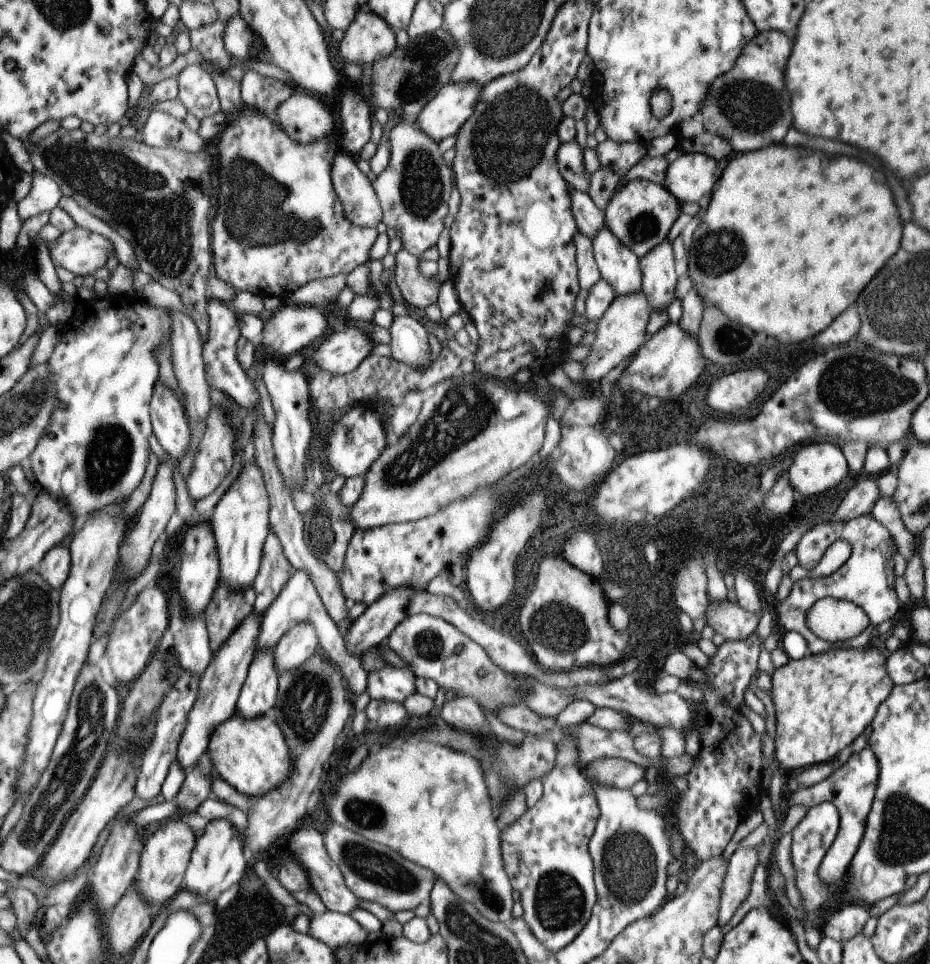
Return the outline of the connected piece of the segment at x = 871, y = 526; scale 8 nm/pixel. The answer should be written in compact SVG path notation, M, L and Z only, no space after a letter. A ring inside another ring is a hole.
M870 514L856 519L848 520L844 523L819 523L806 532L799 542L795 545L797 564L805 570L815 568L815 565L821 560L825 549L834 540L845 540L849 542L851 554L845 562L829 575L823 575L817 578L798 579L792 582L787 596L779 603L775 604L773 610L774 624L778 624L783 630L797 632L806 642L806 647L811 653L822 653L827 650L823 646L824 640L817 640L817 637L807 628L807 611L823 597L833 597L834 599L843 599L851 601L863 609L867 615L868 625L863 632L860 632L855 638L841 642L841 644L831 644L835 648L843 649L862 649L874 629L885 620L891 621L897 614L900 603L893 590L894 575L892 562L891 538L888 530L879 524Z

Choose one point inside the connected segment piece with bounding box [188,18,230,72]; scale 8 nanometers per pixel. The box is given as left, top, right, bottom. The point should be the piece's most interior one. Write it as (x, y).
(207, 39)

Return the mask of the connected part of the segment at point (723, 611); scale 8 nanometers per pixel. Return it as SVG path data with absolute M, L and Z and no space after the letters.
M724 599L717 603L708 602L704 619L706 625L710 626L715 634L721 634L725 641L738 641L746 639L754 632L761 614L762 608L747 612L738 604Z

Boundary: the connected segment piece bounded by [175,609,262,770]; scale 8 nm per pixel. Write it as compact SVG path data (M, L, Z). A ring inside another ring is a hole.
M253 609L248 612L247 616L229 633L225 642L216 648L209 664L200 674L195 700L191 710L187 713L187 722L176 746L175 760L183 770L205 758L207 743L213 728L224 723L235 713L240 688L243 686L249 663L256 652L261 621L261 613L253 611Z

